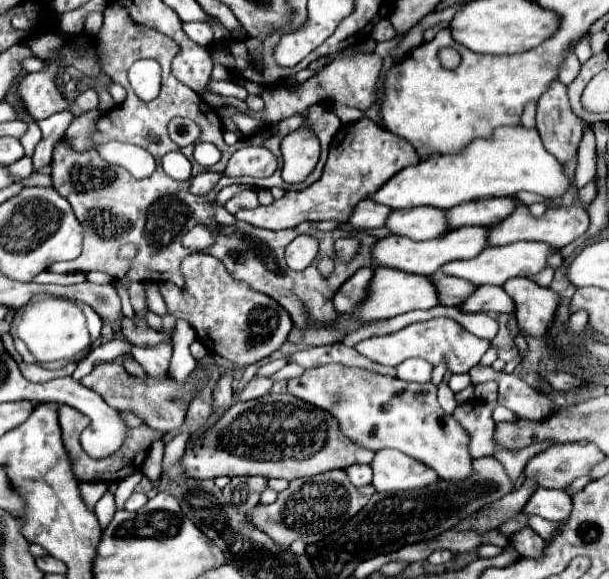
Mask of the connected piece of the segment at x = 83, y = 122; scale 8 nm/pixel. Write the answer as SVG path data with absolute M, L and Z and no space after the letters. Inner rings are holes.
M91 110L91 112L85 112L85 114L77 116L71 122L65 138L67 138L69 146L75 148L75 152L85 152L89 148L95 148L93 132L95 132L95 122L97 122L99 116L101 116L99 110Z

